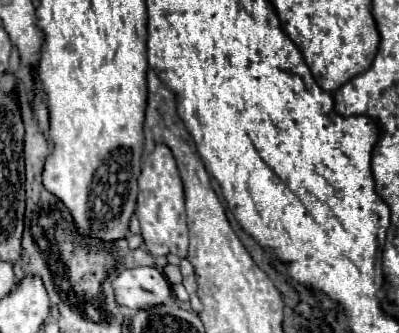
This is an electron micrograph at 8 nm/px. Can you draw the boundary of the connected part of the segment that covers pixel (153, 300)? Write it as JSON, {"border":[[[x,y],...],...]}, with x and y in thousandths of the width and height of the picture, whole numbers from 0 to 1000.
{"border":[[[391,802],[316,808],[281,856],[296,910],[321,928],[381,928],[436,892],[416,826]]]}

